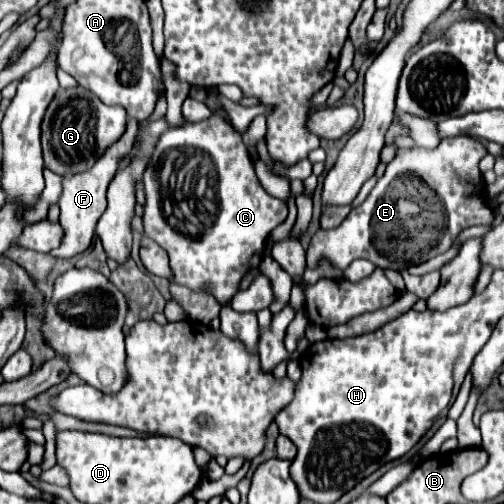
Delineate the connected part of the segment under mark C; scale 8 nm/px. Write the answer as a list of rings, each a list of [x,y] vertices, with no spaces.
[[[218,116],[164,132],[148,158],[148,168],[142,182],[146,192],[142,214],[146,236],[168,252],[172,268],[170,282],[190,290],[208,290],[220,304],[228,304],[228,300],[232,300],[232,296],[238,292],[242,276],[260,264],[266,238],[288,216],[286,202],[266,194],[266,190],[260,186],[252,158],[238,132]]]

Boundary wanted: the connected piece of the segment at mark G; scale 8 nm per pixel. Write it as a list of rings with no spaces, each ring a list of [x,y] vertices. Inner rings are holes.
[[[80,86],[62,90],[60,94],[54,96],[42,120],[42,152],[44,152],[46,168],[60,176],[72,176],[78,172],[86,172],[106,152],[108,144],[114,144],[124,134],[124,124],[126,124],[126,112],[122,106],[106,106],[92,92]]]

